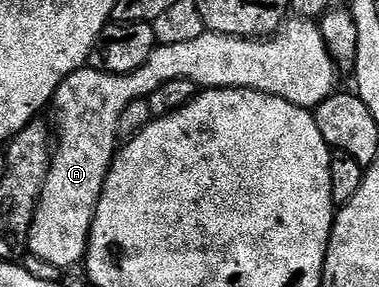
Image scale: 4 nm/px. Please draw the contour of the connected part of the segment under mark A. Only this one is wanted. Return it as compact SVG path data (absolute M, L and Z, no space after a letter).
M311 18L288 19L274 36L266 38L223 36L219 32L204 30L201 38L193 38L193 42L159 44L153 50L153 54L149 54L149 62L145 62L145 66L120 76L98 72L90 66L78 68L61 82L61 86L55 92L53 109L55 108L54 127L57 129L57 139L53 144L51 165L41 190L41 198L33 214L33 226L29 230L27 247L30 255L42 258L43 261L64 270L70 270L74 264L84 263L97 202L101 198L105 178L109 174L111 164L115 160L117 145L120 143L117 122L121 119L125 106L129 106L135 100L146 100L149 94L153 94L153 90L157 90L157 86L165 86L165 82L173 82L175 78L189 78L203 90L248 88L273 94L277 98L285 98L285 102L293 102L293 106L314 110L325 97L336 91L335 76L337 77L335 59L325 46L325 38L321 38L318 23Z

